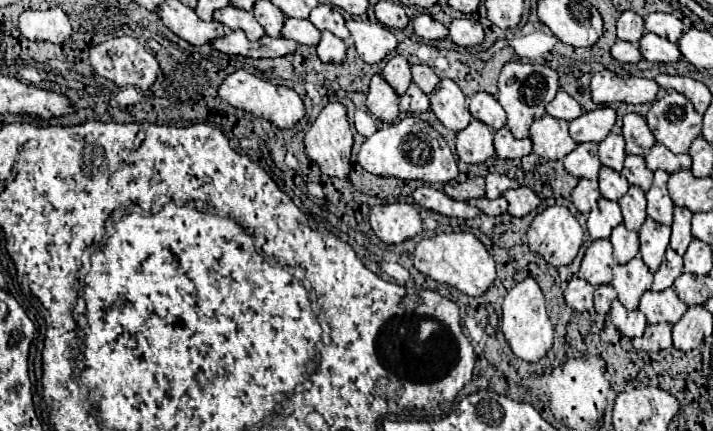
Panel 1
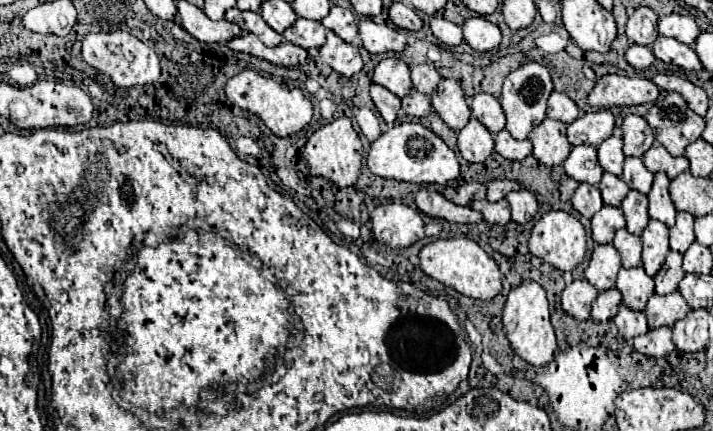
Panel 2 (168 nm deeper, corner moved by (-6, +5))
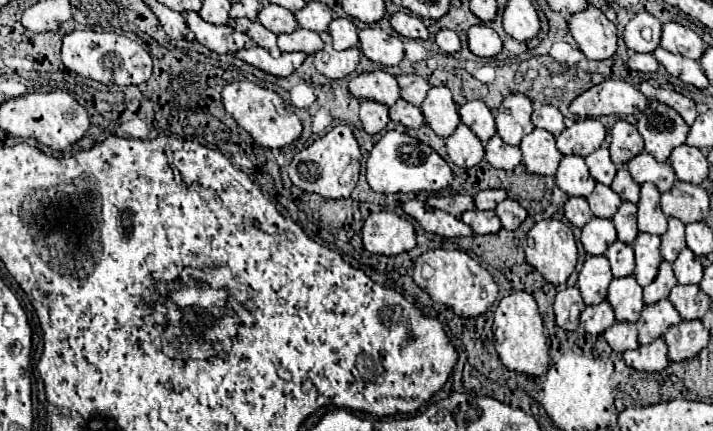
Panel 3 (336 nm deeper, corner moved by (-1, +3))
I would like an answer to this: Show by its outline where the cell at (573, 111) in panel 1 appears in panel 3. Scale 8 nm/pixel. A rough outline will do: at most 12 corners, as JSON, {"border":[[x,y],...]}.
{"border":[[536,101],[532,123],[552,135],[560,135],[564,115]]}

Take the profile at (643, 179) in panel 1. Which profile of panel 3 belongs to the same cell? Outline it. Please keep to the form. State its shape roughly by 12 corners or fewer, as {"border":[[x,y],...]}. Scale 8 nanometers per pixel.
{"border":[[622,165],[610,185],[624,201],[640,199],[640,185]]}

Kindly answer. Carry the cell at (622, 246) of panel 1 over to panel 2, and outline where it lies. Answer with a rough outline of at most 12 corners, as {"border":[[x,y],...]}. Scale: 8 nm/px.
{"border":[[627,229],[615,233],[613,245],[623,267],[641,265],[641,239]]}

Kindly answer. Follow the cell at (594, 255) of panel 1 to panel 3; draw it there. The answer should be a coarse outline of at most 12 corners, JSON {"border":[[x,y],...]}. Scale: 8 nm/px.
{"border":[[588,255],[578,275],[586,305],[606,299],[612,281],[604,255]]}

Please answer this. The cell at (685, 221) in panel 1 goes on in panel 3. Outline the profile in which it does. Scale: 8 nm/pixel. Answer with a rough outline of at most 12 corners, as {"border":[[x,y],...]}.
{"border":[[668,221],[662,235],[660,253],[666,261],[674,261],[686,247],[684,223]]}

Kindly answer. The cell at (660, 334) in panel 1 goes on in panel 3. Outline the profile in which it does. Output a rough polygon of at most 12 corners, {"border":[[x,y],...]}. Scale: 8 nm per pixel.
{"border":[[662,337],[624,353],[636,371],[662,371],[668,349]]}

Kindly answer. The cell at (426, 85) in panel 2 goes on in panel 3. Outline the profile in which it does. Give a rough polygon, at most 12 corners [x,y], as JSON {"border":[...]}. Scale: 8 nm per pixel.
{"border":[[416,73],[400,75],[400,97],[422,105],[430,89]]}

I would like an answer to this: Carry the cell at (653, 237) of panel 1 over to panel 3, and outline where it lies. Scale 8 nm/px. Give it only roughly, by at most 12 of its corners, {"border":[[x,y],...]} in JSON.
{"border":[[640,233],[632,243],[634,277],[642,287],[658,273],[660,237]]}

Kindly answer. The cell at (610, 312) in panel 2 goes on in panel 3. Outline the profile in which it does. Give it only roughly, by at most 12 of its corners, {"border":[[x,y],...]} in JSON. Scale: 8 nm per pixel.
{"border":[[608,301],[586,307],[580,329],[592,335],[604,333],[616,323]]}

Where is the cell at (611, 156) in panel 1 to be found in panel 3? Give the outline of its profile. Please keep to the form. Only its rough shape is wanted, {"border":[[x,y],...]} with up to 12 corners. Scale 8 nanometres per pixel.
{"border":[[596,149],[586,165],[596,181],[610,185],[616,175],[610,151]]}

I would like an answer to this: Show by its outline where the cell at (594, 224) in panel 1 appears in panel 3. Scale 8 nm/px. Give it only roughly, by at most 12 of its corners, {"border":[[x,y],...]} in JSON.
{"border":[[592,217],[580,237],[586,253],[602,255],[616,241],[610,219]]}

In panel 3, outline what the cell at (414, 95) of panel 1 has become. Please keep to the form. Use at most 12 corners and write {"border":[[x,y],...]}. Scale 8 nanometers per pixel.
{"border":[[404,99],[390,107],[390,119],[418,129],[424,123],[422,111]]}

